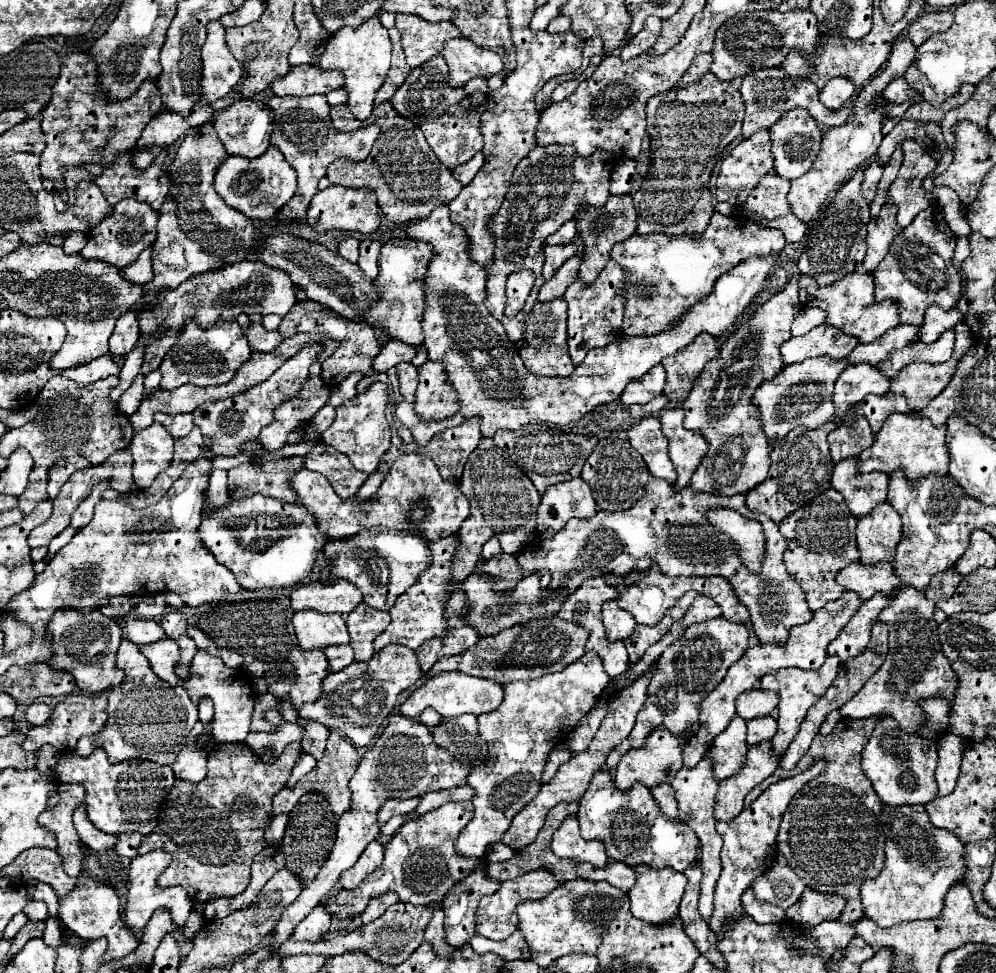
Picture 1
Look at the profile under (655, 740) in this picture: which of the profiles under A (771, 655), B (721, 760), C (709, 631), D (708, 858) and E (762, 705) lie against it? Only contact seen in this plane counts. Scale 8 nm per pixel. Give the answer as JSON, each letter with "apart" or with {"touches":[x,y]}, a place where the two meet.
{"A":{"touches":[681,751]},"B":"apart","C":{"touches":[646,741]},"D":{"touches":[676,773]},"E":"apart"}

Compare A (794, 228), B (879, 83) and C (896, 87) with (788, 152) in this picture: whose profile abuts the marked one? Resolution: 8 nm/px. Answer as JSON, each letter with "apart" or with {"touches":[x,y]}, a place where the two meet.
{"A":"apart","B":{"touches":[813,162]},"C":"apart"}

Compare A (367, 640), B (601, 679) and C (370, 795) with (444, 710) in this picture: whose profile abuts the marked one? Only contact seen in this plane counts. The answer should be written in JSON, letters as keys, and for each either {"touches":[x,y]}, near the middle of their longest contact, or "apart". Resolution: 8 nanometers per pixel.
{"A":"apart","B":{"touches":[498,707]},"C":{"touches":[406,716]}}

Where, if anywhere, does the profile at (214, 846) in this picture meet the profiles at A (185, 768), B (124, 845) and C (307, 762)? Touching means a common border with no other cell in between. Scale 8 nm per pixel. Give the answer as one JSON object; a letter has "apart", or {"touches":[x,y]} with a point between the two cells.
{"A":{"touches":[199,780]},"B":{"touches":[140,845]},"C":{"touches":[292,768]}}

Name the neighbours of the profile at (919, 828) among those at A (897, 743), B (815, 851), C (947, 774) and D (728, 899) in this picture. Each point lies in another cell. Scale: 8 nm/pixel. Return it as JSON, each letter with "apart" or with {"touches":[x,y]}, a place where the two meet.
{"A":{"touches":[903,804]},"B":{"touches":[882,867]},"C":"apart","D":"apart"}

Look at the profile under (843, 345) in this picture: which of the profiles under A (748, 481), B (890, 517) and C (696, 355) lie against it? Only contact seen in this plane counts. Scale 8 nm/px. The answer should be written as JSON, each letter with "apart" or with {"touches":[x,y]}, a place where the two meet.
{"A":{"touches":[780,350]},"B":"apart","C":"apart"}

